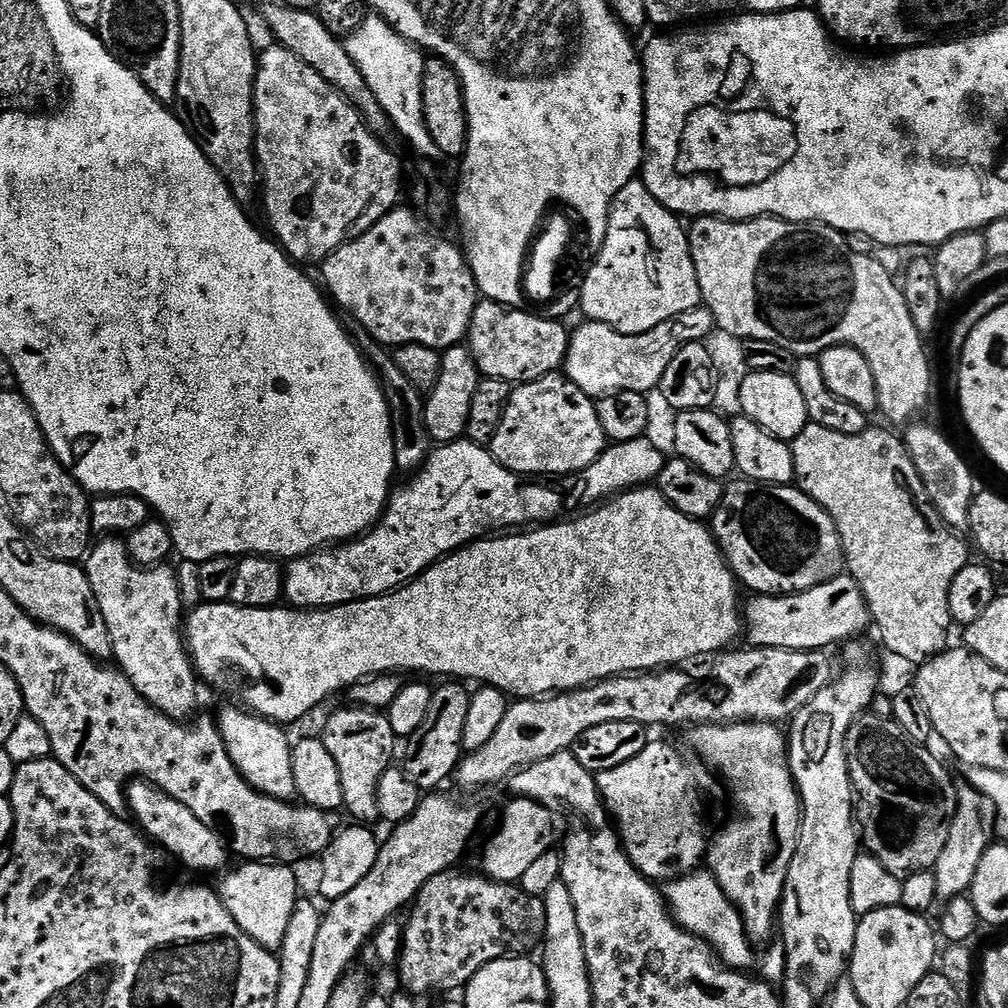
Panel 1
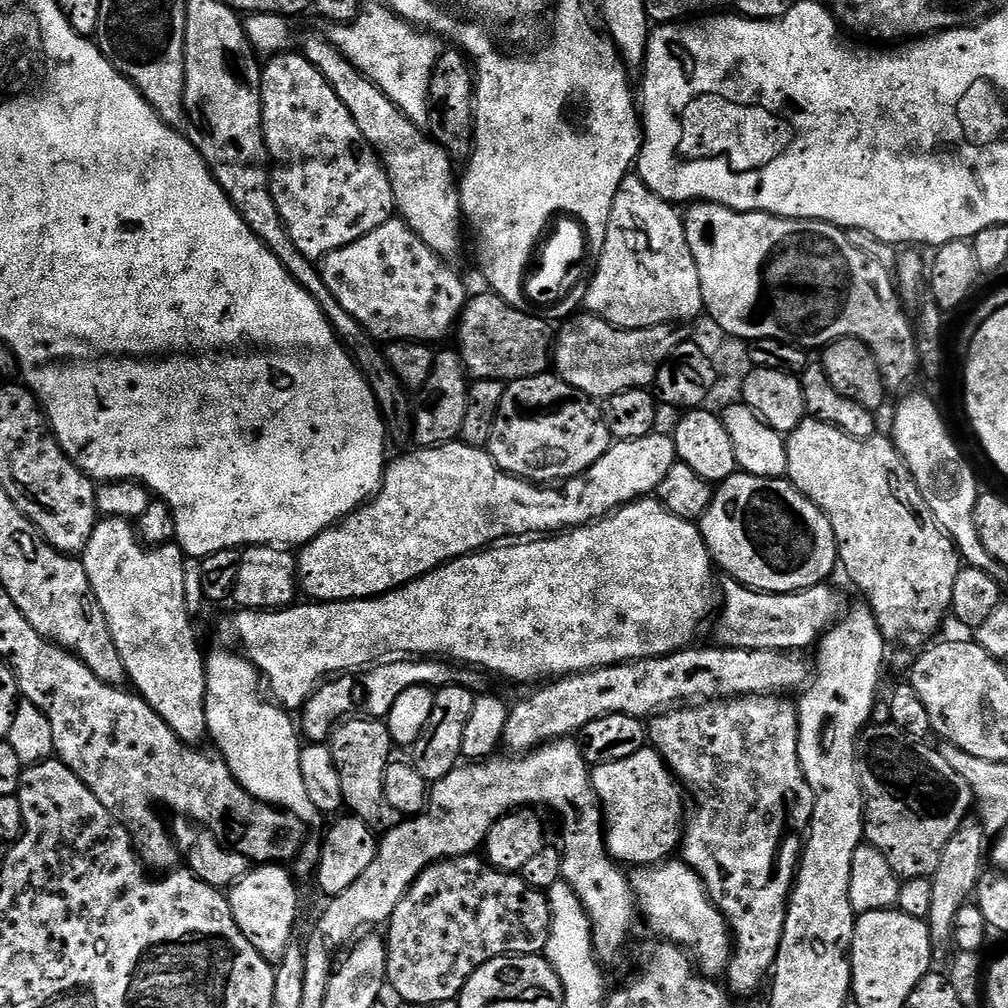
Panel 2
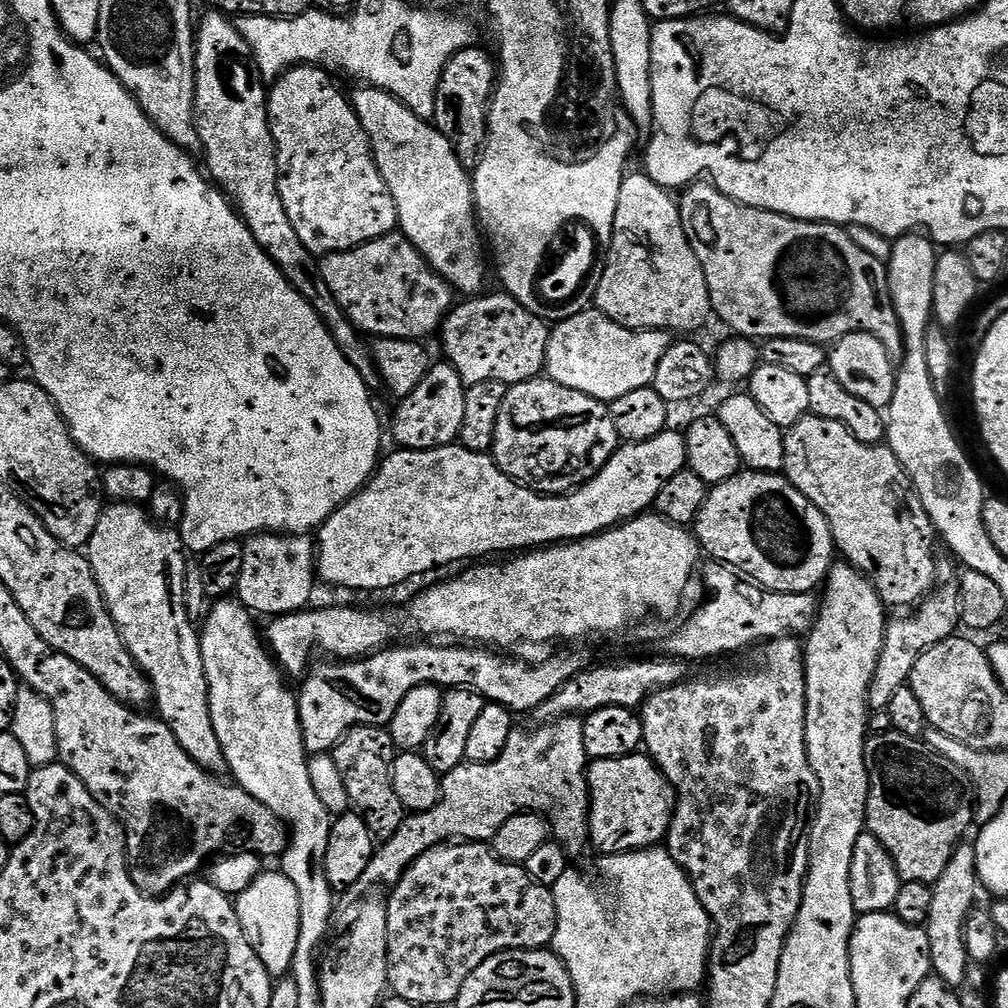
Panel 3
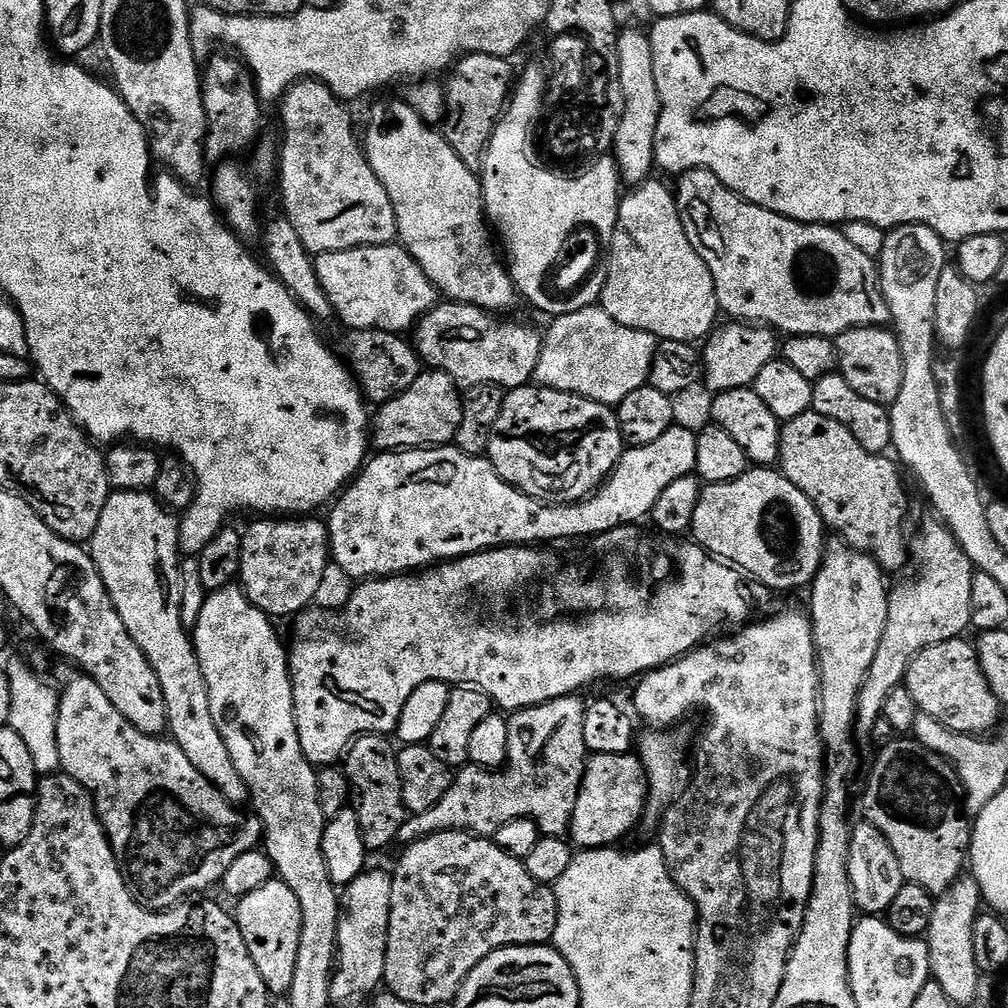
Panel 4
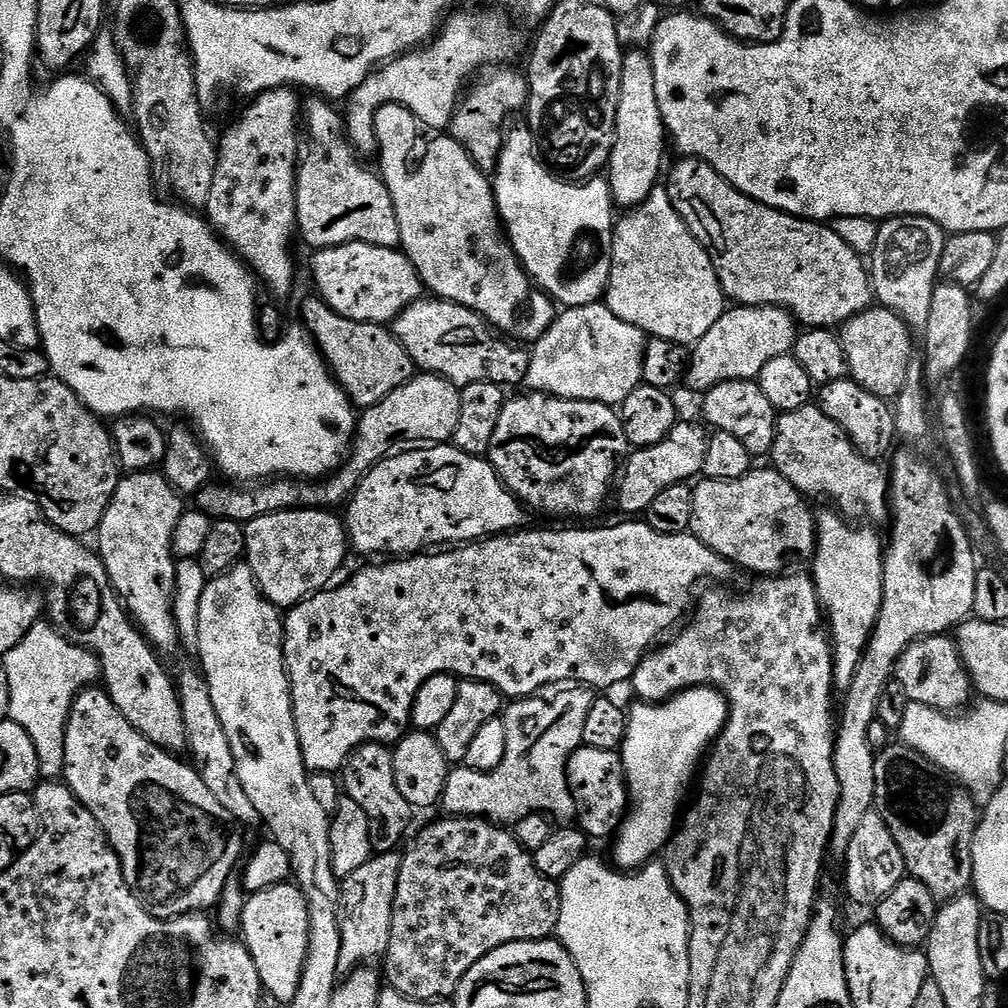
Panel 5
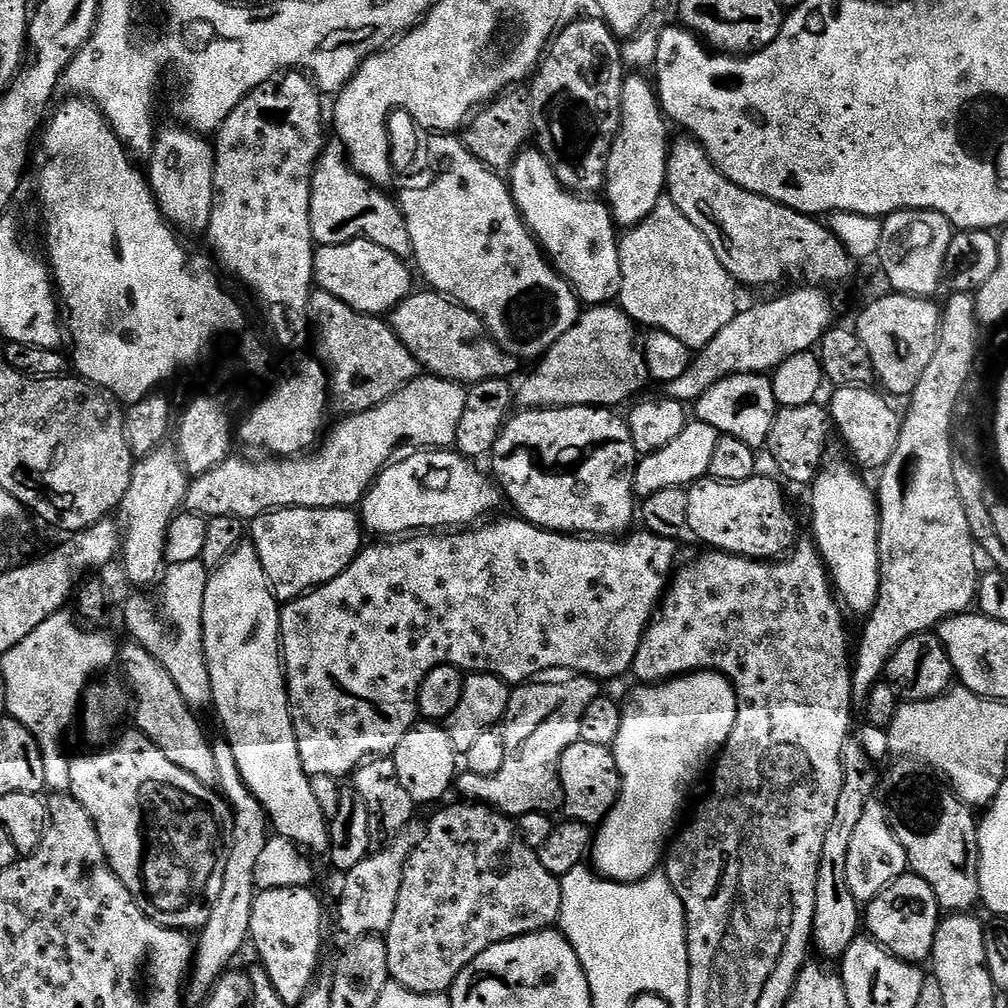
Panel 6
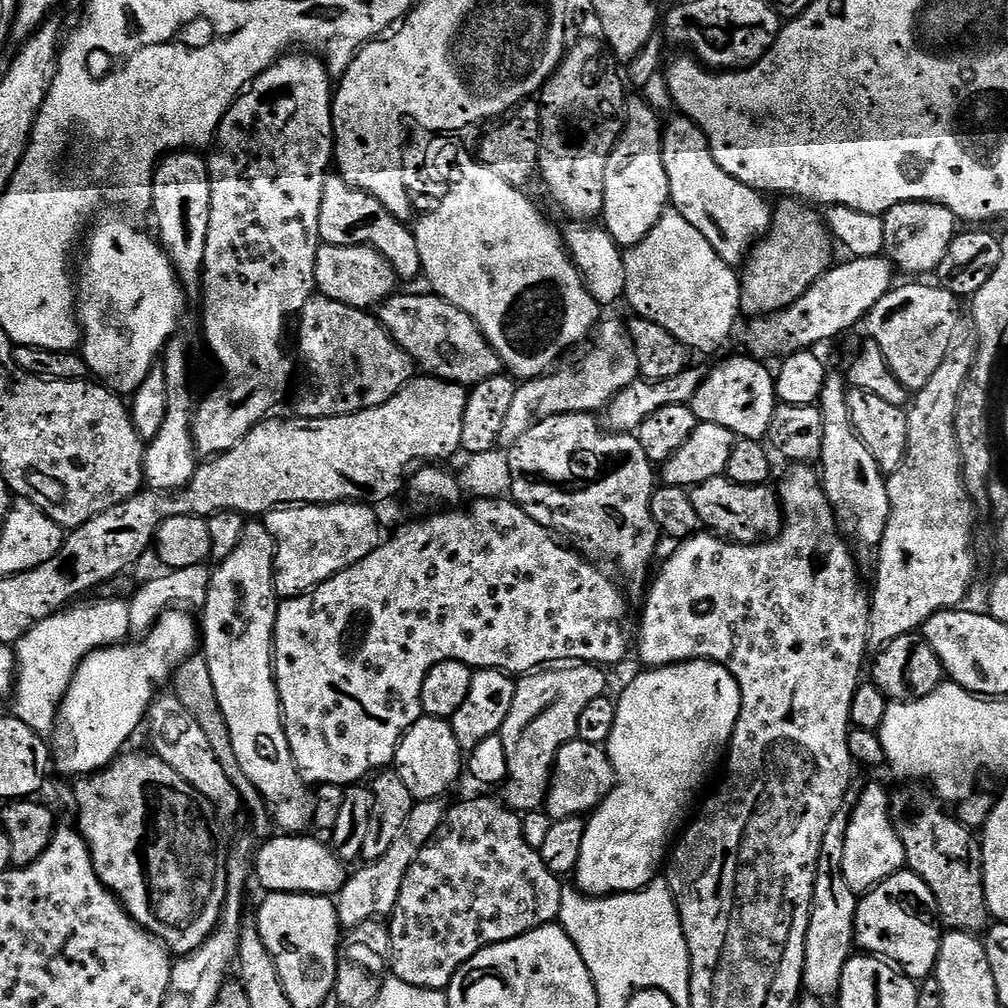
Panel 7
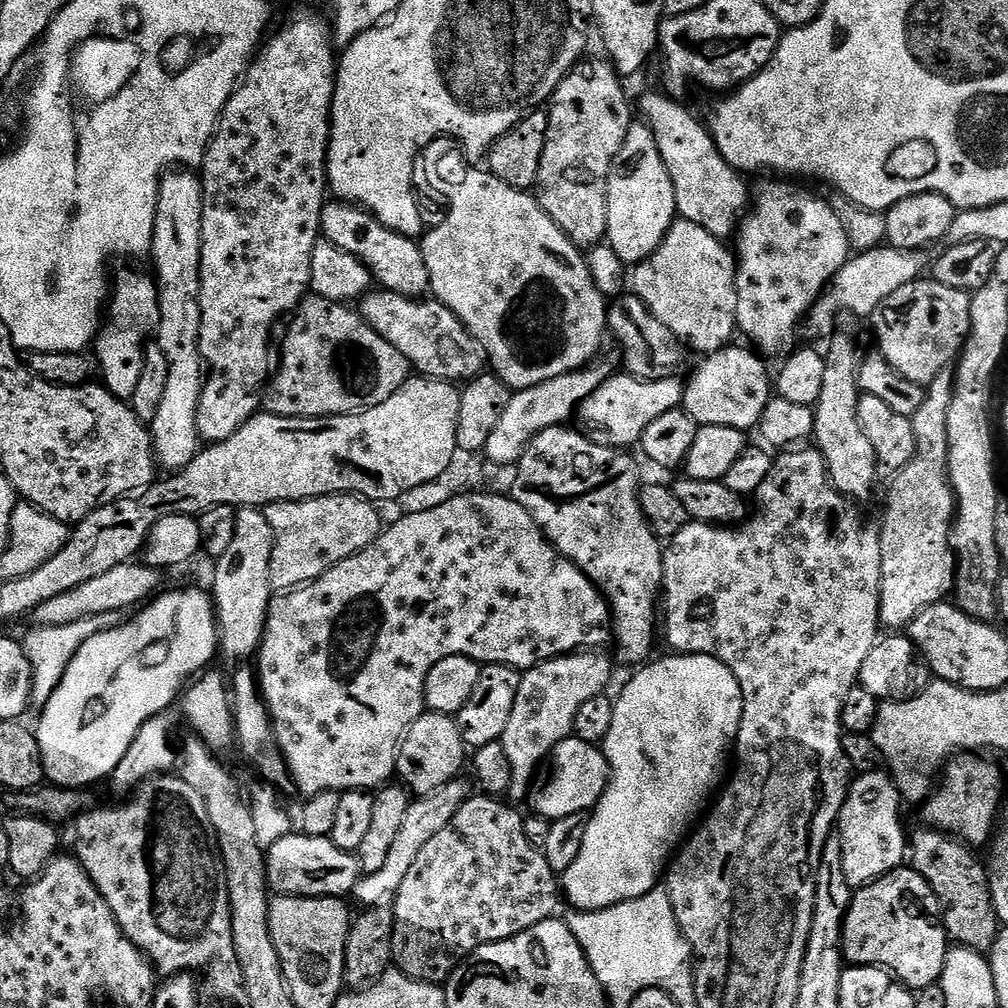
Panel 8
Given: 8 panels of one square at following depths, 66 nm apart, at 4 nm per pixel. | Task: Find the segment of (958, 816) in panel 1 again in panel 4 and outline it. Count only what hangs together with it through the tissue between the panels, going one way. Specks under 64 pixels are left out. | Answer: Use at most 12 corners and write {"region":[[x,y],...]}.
{"region":[[960,879],[933,903],[931,979],[971,1005],[982,979],[972,927],[978,882]]}

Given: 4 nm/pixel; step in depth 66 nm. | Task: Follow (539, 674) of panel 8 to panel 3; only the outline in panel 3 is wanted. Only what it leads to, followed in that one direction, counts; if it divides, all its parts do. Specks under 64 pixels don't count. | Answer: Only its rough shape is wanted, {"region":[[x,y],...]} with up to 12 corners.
{"region":[[584,721],[513,727],[489,764],[443,773],[360,884],[391,886],[445,842],[491,842],[520,812],[569,857],[589,847]]}

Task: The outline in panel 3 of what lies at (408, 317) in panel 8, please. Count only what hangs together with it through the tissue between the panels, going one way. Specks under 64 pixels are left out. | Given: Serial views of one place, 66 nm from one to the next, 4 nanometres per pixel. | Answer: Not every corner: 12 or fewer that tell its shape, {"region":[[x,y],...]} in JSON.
{"region":[[503,290],[438,329],[466,386],[544,372],[549,325]]}

